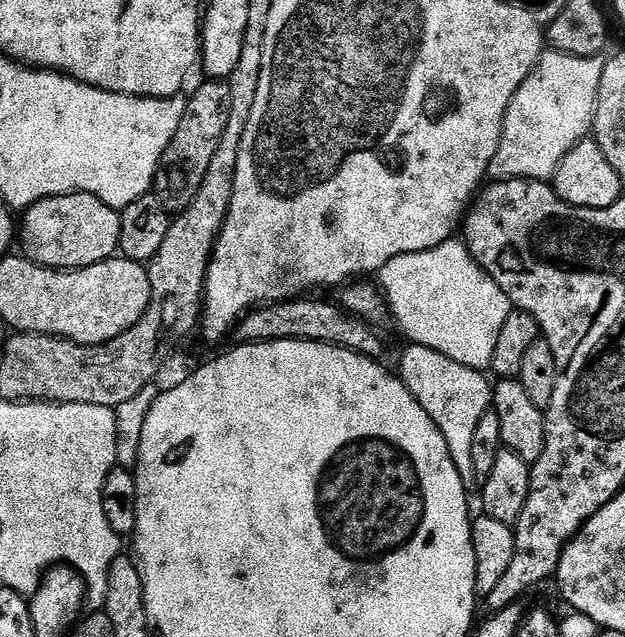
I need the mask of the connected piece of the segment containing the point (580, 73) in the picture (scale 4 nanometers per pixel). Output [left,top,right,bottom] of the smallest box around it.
[489,50,605,180]

